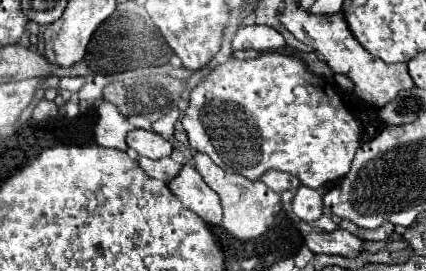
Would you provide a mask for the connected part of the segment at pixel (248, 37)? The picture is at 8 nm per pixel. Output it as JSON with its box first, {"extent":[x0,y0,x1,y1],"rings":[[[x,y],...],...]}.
{"extent":[233,24,285,50],"rings":[[[249,24],[243,26],[241,30],[237,30],[235,38],[233,38],[233,50],[245,50],[245,48],[253,48],[253,50],[275,50],[285,46],[283,36],[269,26],[259,26],[259,24]]]}

